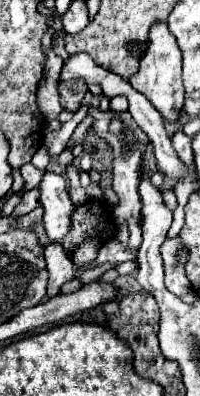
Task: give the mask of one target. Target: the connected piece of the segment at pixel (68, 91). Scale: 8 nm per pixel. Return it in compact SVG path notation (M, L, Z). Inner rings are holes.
M82 80L62 82L60 84L60 102L66 110L78 110L86 92L88 92L88 86Z

